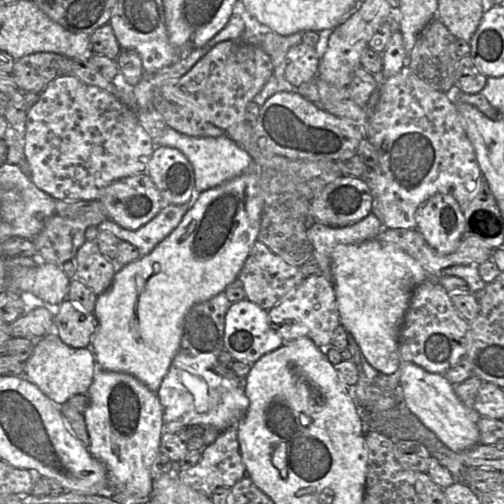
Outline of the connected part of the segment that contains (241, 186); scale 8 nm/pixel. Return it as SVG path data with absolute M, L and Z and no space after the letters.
M252 169L216 187L197 192L194 203L179 225L149 254L128 263L116 271L110 287L97 296L94 315L97 330L90 343L99 368L130 374L149 390L157 392L179 349L184 320L197 303L224 292L240 273L257 240L263 193L259 170Z

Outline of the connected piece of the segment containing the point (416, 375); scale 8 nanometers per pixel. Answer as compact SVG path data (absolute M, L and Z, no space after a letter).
M401 361L398 372L400 402L432 431L451 451L462 452L479 443L478 417L471 405L464 404L456 395L452 385L443 374L431 373L422 367Z

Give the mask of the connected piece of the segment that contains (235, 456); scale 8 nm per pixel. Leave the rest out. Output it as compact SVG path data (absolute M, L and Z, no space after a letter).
M231 426L222 431L216 440L202 449L200 461L190 468L182 468L174 475L185 485L210 497L213 491L220 486L232 488L239 480L246 476L246 467L243 463L238 442L237 426Z

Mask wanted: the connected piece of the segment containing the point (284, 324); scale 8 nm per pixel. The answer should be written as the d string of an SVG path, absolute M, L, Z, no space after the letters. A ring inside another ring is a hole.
M322 273L306 276L289 295L268 310L268 316L271 327L284 342L304 336L310 338L319 348L329 347L334 330L340 325L333 283Z

